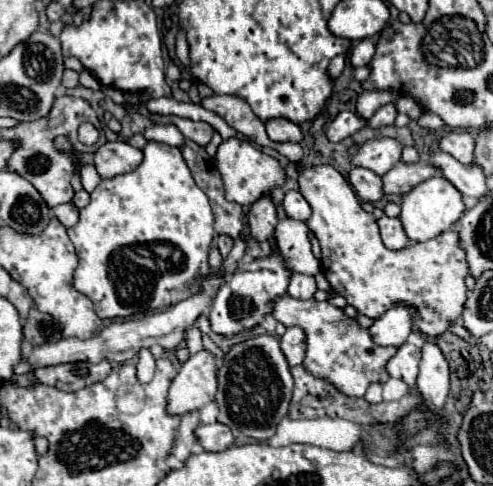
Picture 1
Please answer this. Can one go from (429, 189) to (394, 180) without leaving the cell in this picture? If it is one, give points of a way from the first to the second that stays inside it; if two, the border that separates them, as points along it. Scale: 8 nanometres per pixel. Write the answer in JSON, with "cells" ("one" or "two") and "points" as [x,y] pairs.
{"cells":"two","points":[[403,195],[411,192],[420,182],[441,174]]}

